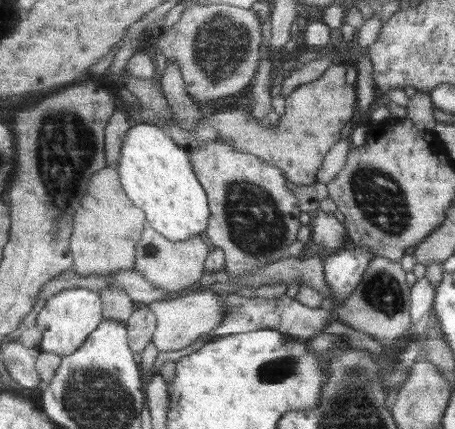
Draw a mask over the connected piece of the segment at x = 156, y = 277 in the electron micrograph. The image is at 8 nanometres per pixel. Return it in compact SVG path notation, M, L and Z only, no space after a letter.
M151 225L142 233L142 241L137 247L135 270L142 273L152 284L167 290L170 296L181 295L189 291L190 286L197 284L206 271L205 264L210 248L204 244L200 236L192 237L190 241L174 242L159 234Z

